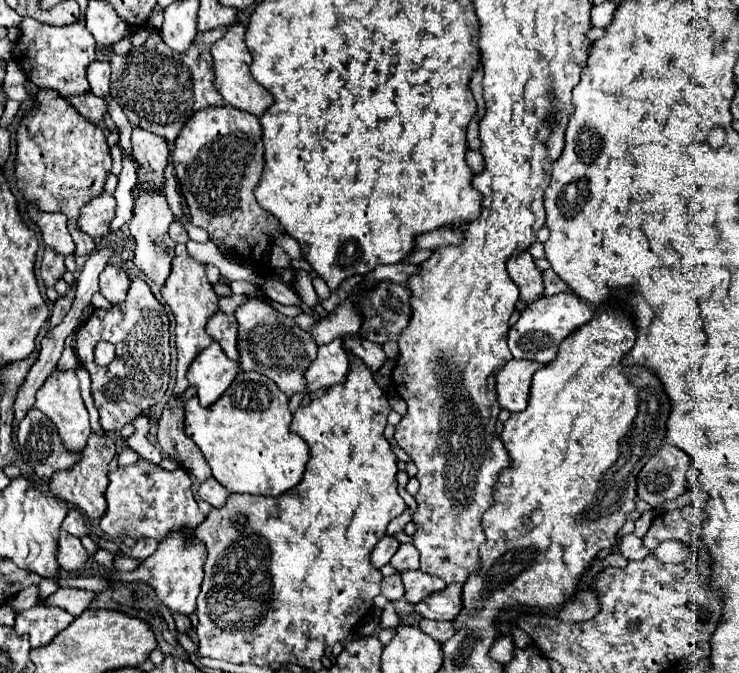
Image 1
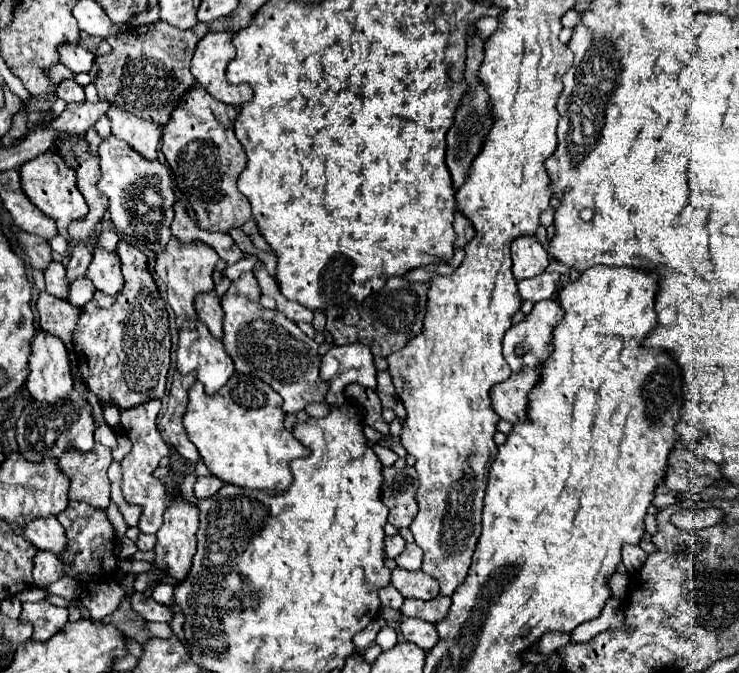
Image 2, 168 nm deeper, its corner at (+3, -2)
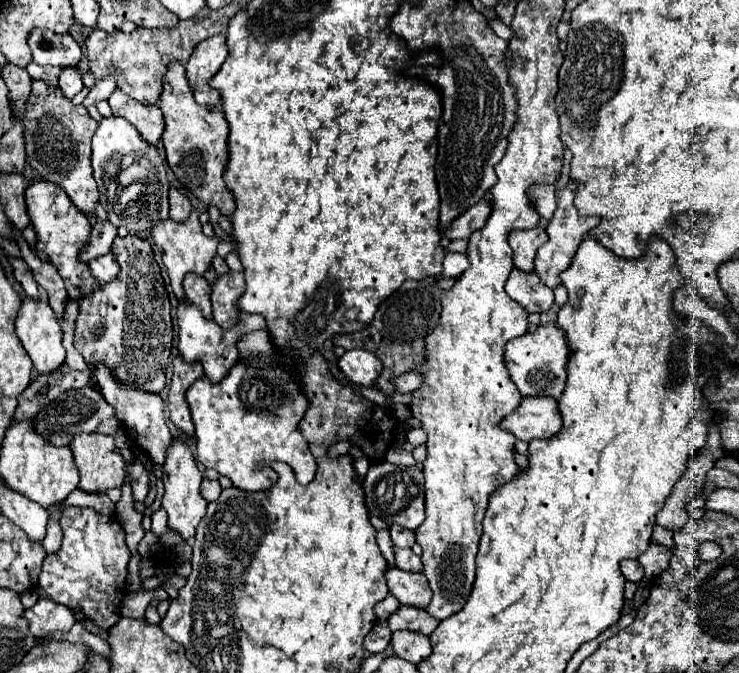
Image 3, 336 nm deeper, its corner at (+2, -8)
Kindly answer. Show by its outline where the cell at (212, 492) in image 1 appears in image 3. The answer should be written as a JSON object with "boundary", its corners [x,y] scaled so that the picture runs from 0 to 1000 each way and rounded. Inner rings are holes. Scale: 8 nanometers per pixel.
{"boundary":[[[276,713],[273,722],[271,722],[271,734],[273,734],[281,746],[287,746],[290,740],[295,740],[298,731],[300,731],[300,725],[298,725],[295,713]]]}

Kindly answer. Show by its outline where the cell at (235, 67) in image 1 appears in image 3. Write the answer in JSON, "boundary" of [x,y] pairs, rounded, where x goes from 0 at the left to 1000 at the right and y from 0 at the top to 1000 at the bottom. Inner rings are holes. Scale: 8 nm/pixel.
{"boundary":[[[292,51],[281,59],[273,59],[265,68],[263,80],[257,83],[252,95],[252,116],[263,131],[263,146],[268,155],[284,155],[284,158],[300,155],[300,143],[295,143],[295,134],[284,131],[284,116],[303,95],[306,83],[309,71],[303,51]]]}

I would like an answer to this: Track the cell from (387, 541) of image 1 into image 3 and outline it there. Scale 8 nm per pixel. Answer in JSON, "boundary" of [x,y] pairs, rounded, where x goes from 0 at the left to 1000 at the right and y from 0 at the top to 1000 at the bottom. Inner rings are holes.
{"boundary":[[[528,782],[528,793],[530,793],[530,805],[533,805],[536,814],[555,814],[563,805],[558,788],[547,788],[547,785],[539,785],[539,782]]]}

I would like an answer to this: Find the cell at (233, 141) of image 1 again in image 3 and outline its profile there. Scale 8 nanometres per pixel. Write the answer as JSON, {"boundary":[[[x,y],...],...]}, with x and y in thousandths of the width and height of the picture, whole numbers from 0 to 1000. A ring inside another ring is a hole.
{"boundary":[[[233,92],[227,98],[227,107],[222,113],[222,137],[217,143],[217,163],[222,166],[222,184],[225,184],[222,199],[219,199],[219,214],[225,220],[227,247],[238,259],[241,270],[246,273],[246,279],[254,288],[265,291],[279,306],[292,306],[298,312],[298,318],[311,327],[311,315],[317,315],[317,288],[306,279],[306,270],[303,270],[309,190],[306,190],[306,175],[300,172],[300,163],[265,155],[263,140],[260,140],[260,128],[257,128],[257,122],[252,122],[252,107],[249,107],[249,98],[244,92]]]}

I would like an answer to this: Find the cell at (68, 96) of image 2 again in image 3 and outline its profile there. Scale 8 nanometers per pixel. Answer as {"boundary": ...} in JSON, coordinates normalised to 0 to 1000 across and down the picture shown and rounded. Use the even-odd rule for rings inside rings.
{"boundary":[[[87,101],[78,119],[81,119],[84,140],[87,140],[89,146],[100,146],[100,143],[114,131],[114,125],[111,125],[111,110],[108,110],[108,104],[103,104],[103,101]]]}

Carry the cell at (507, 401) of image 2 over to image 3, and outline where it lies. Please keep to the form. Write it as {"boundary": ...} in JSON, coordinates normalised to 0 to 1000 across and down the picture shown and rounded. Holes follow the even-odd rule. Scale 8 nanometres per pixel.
{"boundary":[[[709,588],[704,603],[690,618],[679,621],[677,633],[698,651],[717,657],[720,651],[750,648],[760,636],[760,621],[750,591]]]}

